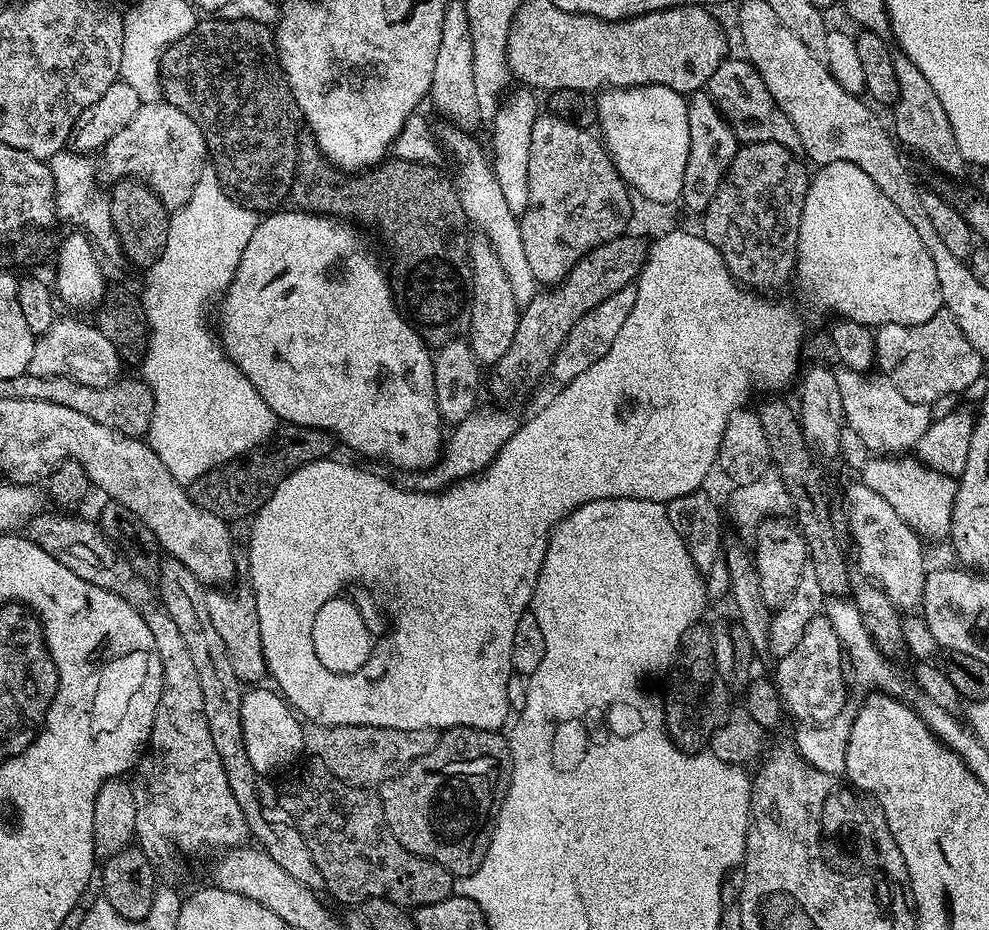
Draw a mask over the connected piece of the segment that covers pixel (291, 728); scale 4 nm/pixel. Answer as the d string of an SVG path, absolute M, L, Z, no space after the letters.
M256 686L250 692L245 691L241 697L240 717L242 718L243 738L246 742L247 757L258 770L267 776L294 763L306 748L306 733L303 723L293 712L282 696L273 689Z

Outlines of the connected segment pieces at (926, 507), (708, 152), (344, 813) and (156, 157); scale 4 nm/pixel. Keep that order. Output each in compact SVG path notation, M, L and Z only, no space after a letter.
M876 454L866 462L862 482L870 486L874 494L882 494L882 498L894 506L894 511L915 530L917 536L925 541L949 539L957 477L925 467L923 461L908 454Z
M707 91L691 93L688 100L688 121L690 122L690 154L686 158L686 174L682 174L680 200L690 211L702 214L710 206L722 178L734 162L738 141L732 128L720 113L720 107L712 100Z
M305 761L300 773L292 776L283 785L279 785L280 807L284 809L284 815L302 834L306 846L310 850L310 856L314 858L314 864L322 874L324 888L331 896L342 904L358 906L369 897L385 896L395 904L408 910L421 908L423 904L442 902L454 892L454 877L447 872L441 864L434 863L426 858L411 859L390 838L390 834L382 828L380 812L376 810L376 804L362 794L362 792L348 792L330 778L324 776L322 766Z
M159 100L153 104L141 104L138 114L106 142L102 149L102 172L112 176L113 181L138 178L147 184L151 192L170 210L190 202L194 186L198 186L200 173L205 171L209 159L208 144L202 130L178 106L170 106Z

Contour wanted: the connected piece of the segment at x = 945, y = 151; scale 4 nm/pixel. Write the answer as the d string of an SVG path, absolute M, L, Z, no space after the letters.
M900 54L894 62L894 74L898 74L898 98L894 105L896 111L896 128L894 136L905 149L921 152L930 163L944 172L956 176L966 168L962 154L958 154L958 142L954 142L954 130L950 130L950 118L946 118L946 110L942 110L942 102L938 102L938 94L934 94L934 86L926 82L922 70L910 62L910 58Z

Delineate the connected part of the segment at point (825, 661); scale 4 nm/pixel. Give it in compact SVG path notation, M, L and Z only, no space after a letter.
M821 614L813 618L798 646L794 646L790 654L779 657L778 664L774 683L780 689L780 699L787 711L791 715L793 712L800 722L805 725L828 724L839 712L845 711L844 699L849 688L846 683L846 652L840 647L838 634L834 634L834 626L827 616Z

